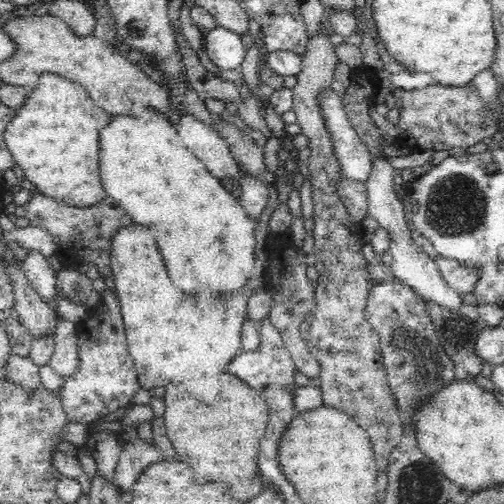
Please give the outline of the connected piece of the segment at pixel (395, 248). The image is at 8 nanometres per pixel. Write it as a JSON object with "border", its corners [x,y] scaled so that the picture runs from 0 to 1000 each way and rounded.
{"border":[[[760,304],[754,313],[740,315],[738,337],[724,365],[726,381],[730,383],[728,407],[732,427],[752,440],[754,450],[764,452],[772,460],[772,532],[782,542],[782,548],[790,548],[790,554],[798,556],[800,563],[812,565],[837,593],[861,599],[893,617],[913,617],[913,611],[919,607],[913,583],[903,579],[879,556],[873,536],[867,532],[867,520],[841,502],[837,492],[829,490],[813,468],[810,438],[802,427],[802,407],[798,407],[796,393],[784,387],[786,369],[778,359],[788,337],[770,323],[768,315],[770,312]]]}

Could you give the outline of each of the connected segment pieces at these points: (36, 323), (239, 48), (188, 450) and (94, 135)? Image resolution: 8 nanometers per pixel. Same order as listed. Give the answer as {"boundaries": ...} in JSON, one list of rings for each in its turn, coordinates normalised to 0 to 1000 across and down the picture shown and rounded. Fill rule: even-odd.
{"boundaries":[[[[18,520],[10,524],[16,524],[18,550],[26,560],[26,615],[40,629],[38,641],[60,655],[67,673],[103,665],[115,637],[115,621],[60,569],[40,526]]],[[[440,54],[405,62],[413,115],[440,139],[476,137],[488,101],[478,71]]],[[[446,736],[437,750],[440,750],[440,774],[421,806],[389,798],[385,786],[361,762],[337,762],[337,770],[319,772],[317,782],[329,798],[325,841],[331,865],[349,893],[349,911],[377,925],[379,935],[385,937],[385,952],[393,960],[448,958],[454,962],[458,982],[472,996],[482,998],[512,984],[522,970],[524,944],[518,940],[510,913],[512,889],[534,837],[534,808],[512,778],[470,746]]],[[[91,145],[71,175],[58,177],[50,204],[8,254],[8,282],[30,323],[42,329],[50,353],[71,367],[73,379],[141,411],[175,413],[212,391],[198,357],[198,266],[194,258],[218,242],[218,228],[185,204],[173,179],[139,159]]]]}

